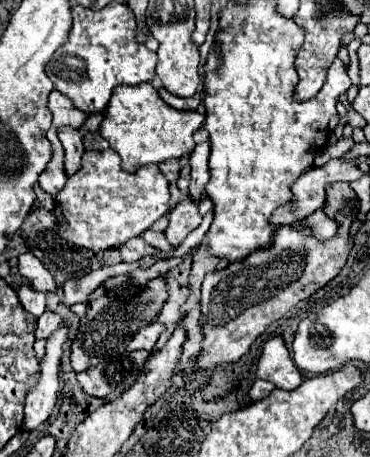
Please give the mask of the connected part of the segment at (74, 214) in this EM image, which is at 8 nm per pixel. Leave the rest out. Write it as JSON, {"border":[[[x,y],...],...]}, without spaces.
{"border":[[[87,150],[83,168],[69,176],[55,198],[55,218],[61,236],[93,252],[119,246],[169,212],[169,184],[157,164],[147,164],[134,173],[121,170],[121,158],[115,150]]]}

